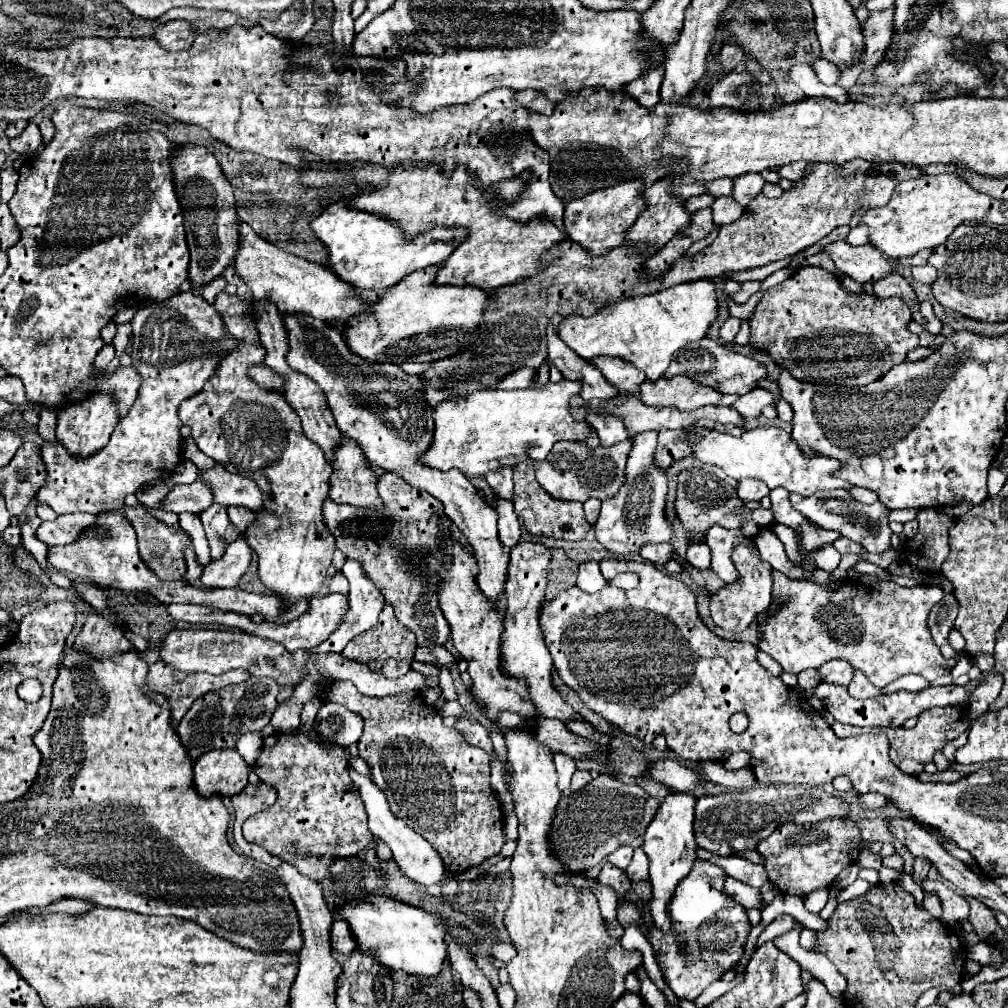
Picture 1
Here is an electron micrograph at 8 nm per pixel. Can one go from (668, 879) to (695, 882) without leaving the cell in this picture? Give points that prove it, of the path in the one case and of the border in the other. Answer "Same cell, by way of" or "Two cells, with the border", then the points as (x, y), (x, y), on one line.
Two cells, with the border (671, 920), (668, 913), (668, 903), (675, 895), (680, 881), (690, 874), (692, 867), (695, 867), (696, 861), (699, 860)

